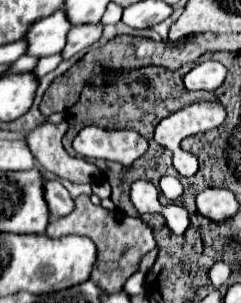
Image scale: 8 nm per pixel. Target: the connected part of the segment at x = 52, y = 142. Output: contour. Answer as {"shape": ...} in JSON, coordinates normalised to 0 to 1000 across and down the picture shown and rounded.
{"shape":[[[183,403],[166,422],[149,422],[116,449],[116,482],[133,508],[149,515],[158,541],[183,548],[191,561],[224,568],[249,587],[274,587],[290,601],[390,601],[423,587],[432,574],[349,521],[299,521],[266,488],[257,488],[257,442],[274,436],[282,409],[216,409]]]}

